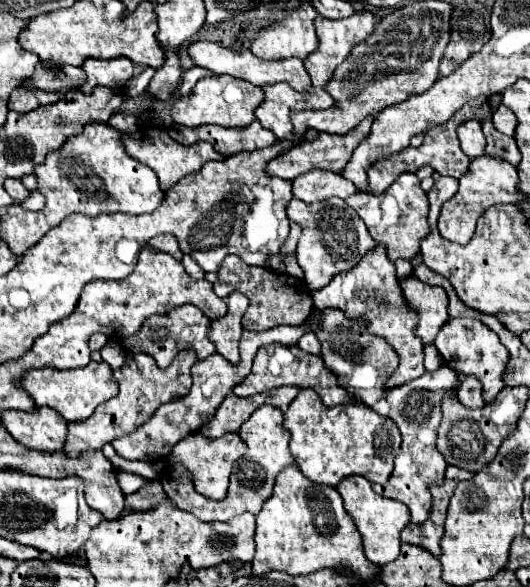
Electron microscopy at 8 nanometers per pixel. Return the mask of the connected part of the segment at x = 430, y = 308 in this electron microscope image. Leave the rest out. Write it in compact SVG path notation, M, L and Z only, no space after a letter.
M415 276L403 280L401 290L403 290L407 304L421 316L421 322L419 322L419 328L415 330L415 334L423 340L423 344L433 342L439 328L449 318L445 290L441 286L423 284Z

